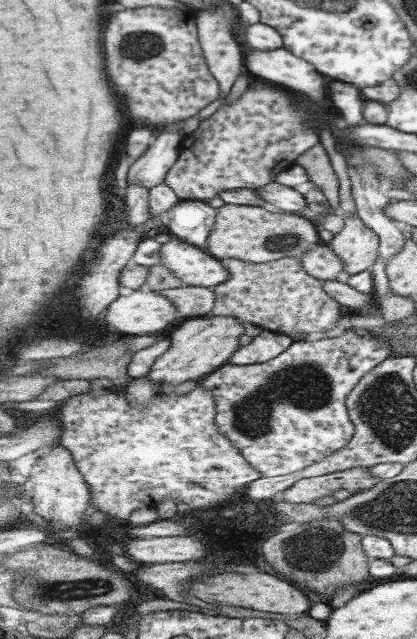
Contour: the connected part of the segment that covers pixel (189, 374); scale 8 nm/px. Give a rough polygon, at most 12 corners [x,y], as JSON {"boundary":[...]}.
{"boundary":[[186,320],[147,378],[160,385],[204,380],[228,363],[242,320]]}

